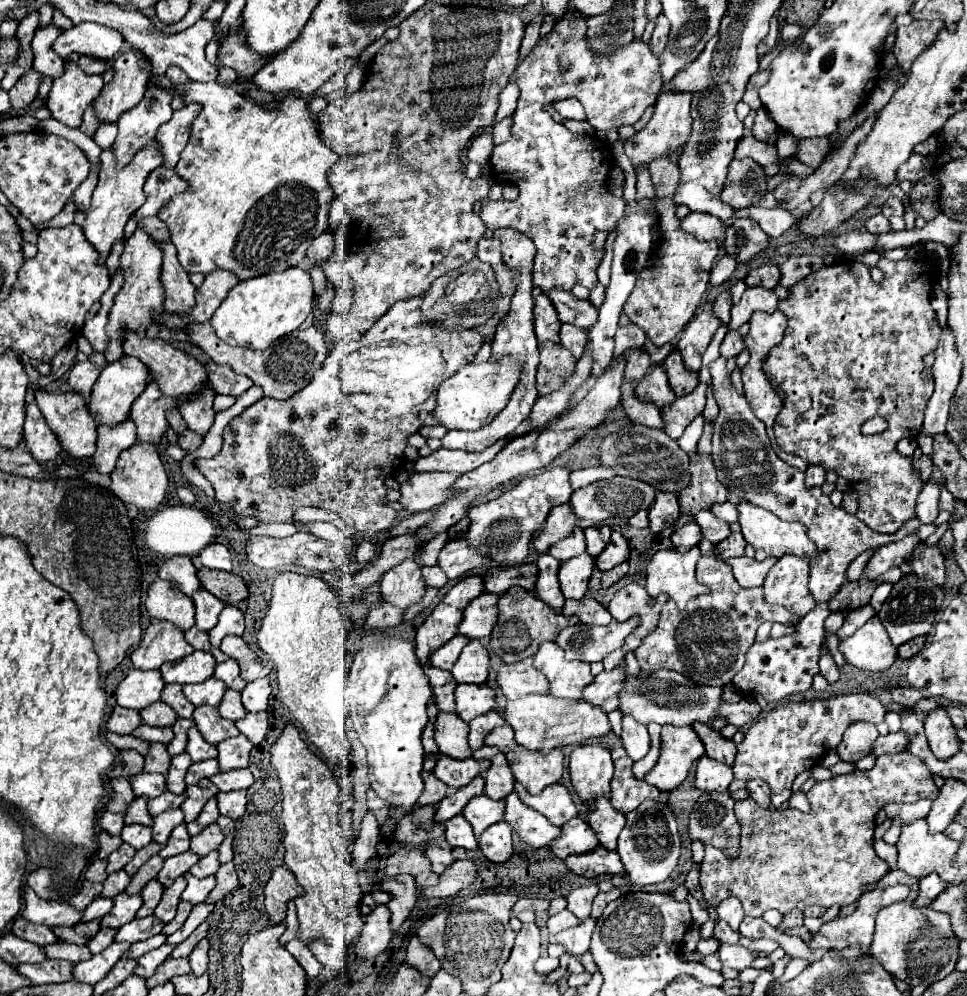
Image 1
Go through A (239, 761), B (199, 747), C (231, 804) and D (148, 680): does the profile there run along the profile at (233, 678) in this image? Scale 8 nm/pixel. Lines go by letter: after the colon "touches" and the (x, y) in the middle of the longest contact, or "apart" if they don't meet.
A: apart
B: apart
C: apart
D: apart

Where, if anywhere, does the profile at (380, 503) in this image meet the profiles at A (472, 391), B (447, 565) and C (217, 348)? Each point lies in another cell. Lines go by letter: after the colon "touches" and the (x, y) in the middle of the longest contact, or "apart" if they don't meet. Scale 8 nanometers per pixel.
A: touches (443, 382)
B: apart
C: touches (302, 388)

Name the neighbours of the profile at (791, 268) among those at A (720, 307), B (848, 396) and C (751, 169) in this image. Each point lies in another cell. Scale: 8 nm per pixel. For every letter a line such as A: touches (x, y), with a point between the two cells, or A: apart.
A: apart
B: touches (806, 276)
C: apart

